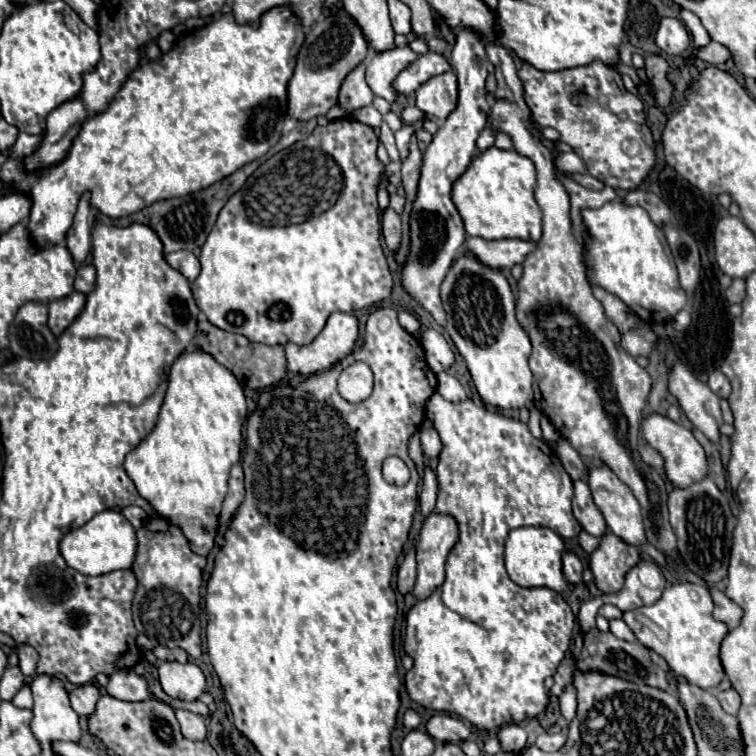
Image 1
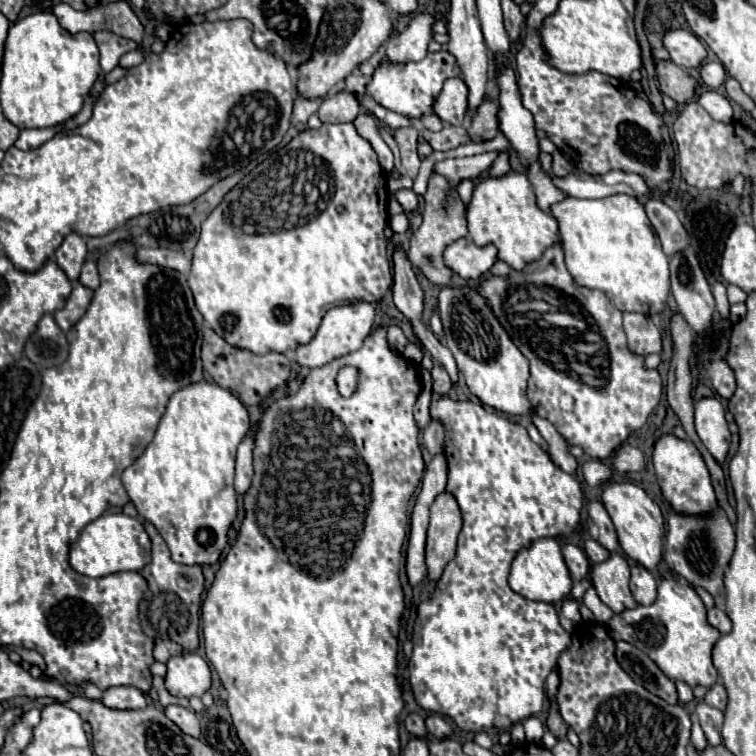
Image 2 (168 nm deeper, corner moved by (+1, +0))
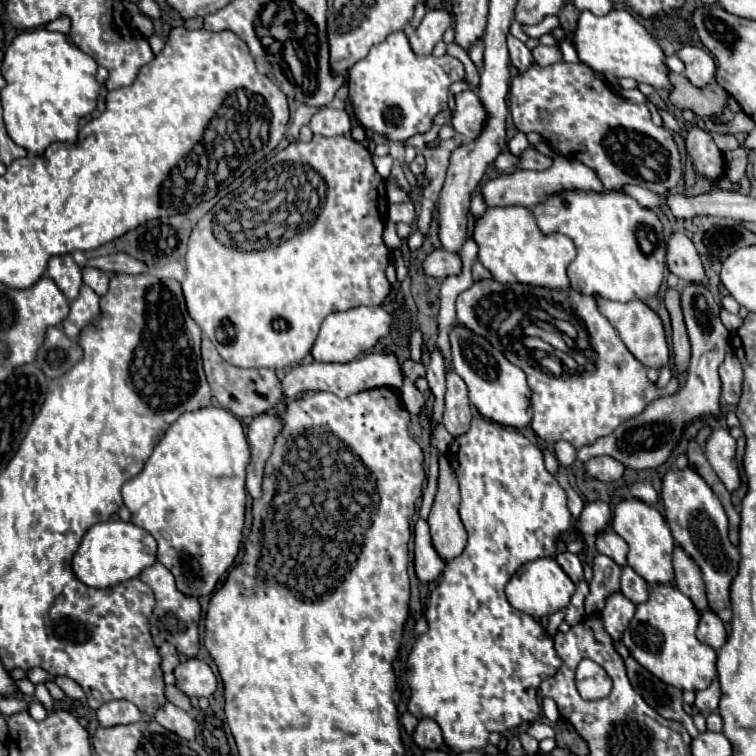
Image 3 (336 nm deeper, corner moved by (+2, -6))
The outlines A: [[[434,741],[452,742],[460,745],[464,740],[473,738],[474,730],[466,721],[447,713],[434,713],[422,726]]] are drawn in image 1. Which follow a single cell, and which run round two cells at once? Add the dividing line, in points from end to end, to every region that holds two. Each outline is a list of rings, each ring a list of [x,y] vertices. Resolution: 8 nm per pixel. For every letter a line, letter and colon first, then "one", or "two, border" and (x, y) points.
A: one

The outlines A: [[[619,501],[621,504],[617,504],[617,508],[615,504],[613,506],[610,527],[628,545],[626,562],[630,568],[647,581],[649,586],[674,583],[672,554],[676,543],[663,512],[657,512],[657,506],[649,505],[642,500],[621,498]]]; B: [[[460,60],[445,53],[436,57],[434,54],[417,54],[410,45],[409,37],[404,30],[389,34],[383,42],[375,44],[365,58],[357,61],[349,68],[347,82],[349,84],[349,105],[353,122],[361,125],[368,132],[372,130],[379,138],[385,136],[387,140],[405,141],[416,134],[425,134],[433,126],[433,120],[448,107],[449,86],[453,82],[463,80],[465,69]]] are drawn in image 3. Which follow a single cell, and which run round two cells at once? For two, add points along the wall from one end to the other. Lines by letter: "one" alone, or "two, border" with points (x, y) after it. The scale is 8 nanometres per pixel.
A: one
B: one

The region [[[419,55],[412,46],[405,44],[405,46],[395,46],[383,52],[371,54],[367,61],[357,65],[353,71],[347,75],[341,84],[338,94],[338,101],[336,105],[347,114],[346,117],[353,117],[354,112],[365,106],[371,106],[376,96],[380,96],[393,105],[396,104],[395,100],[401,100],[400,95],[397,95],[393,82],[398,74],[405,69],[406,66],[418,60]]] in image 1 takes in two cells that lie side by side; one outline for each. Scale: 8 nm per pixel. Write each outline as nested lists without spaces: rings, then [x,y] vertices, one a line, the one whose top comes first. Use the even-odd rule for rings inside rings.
[[[395,46],[383,52],[371,54],[365,65],[366,82],[371,91],[393,105],[401,100],[393,82],[406,66],[418,60],[419,55],[412,46]]]
[[[366,61],[357,65],[341,84],[336,105],[347,114],[346,117],[353,117],[360,108],[371,106],[376,97],[367,85],[365,65]]]

